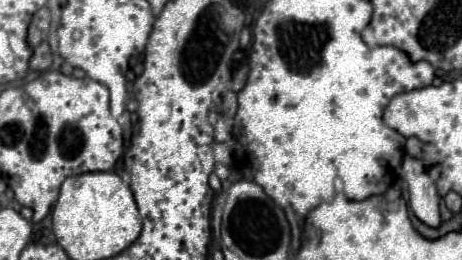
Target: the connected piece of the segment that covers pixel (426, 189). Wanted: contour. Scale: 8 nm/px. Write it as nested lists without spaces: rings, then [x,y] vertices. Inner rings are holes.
[[[405,155],[403,177],[409,185],[409,205],[413,213],[429,227],[439,227],[439,193],[431,177],[425,173],[425,165],[419,159]]]

